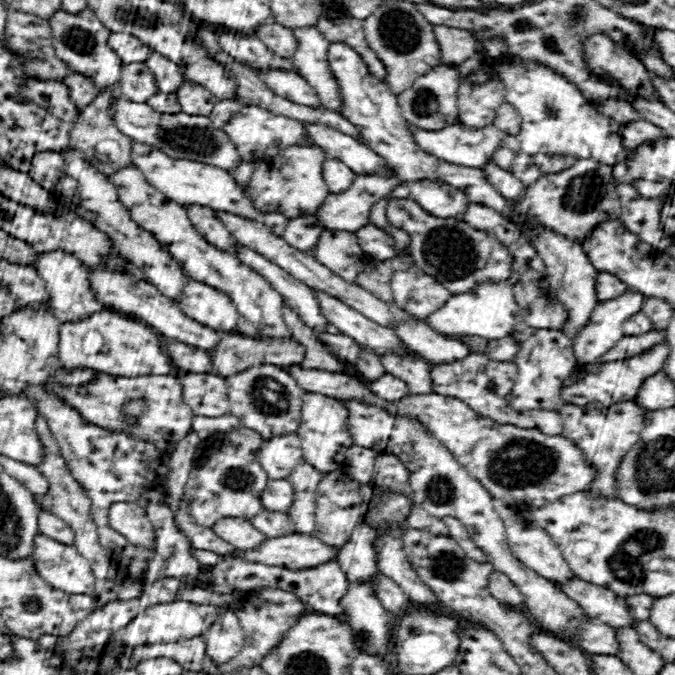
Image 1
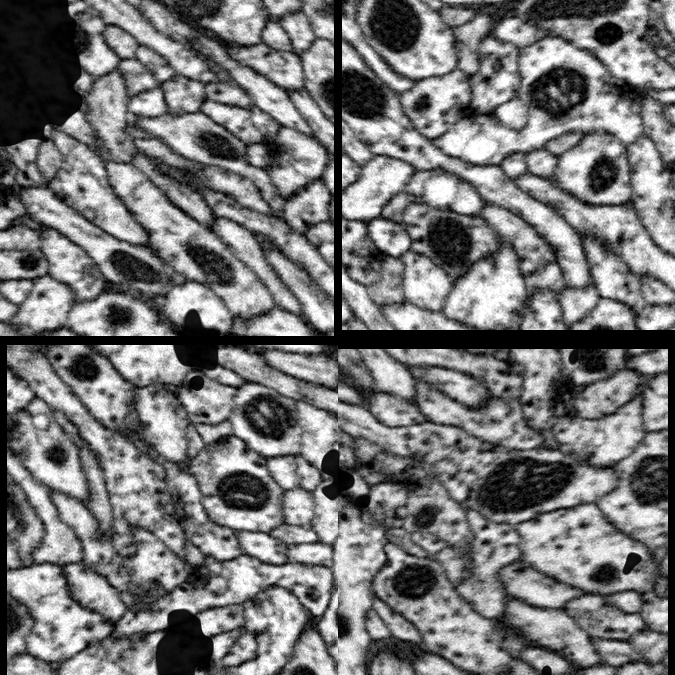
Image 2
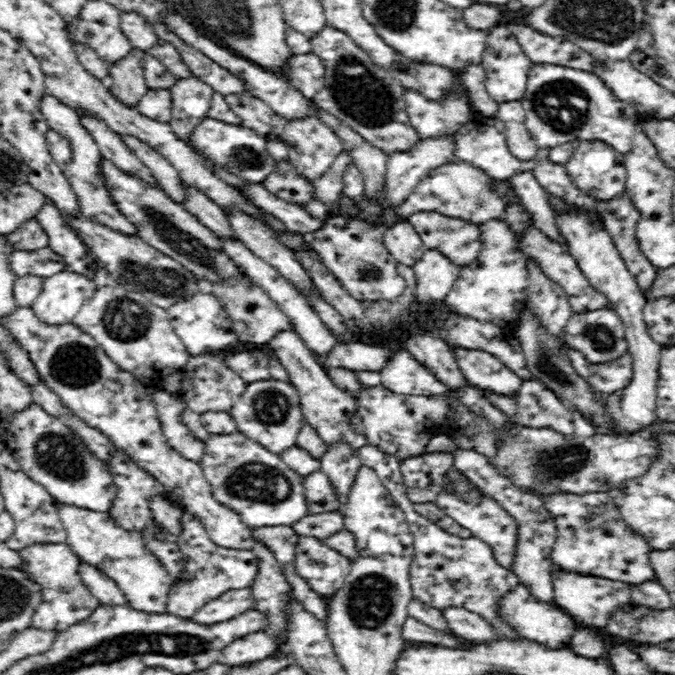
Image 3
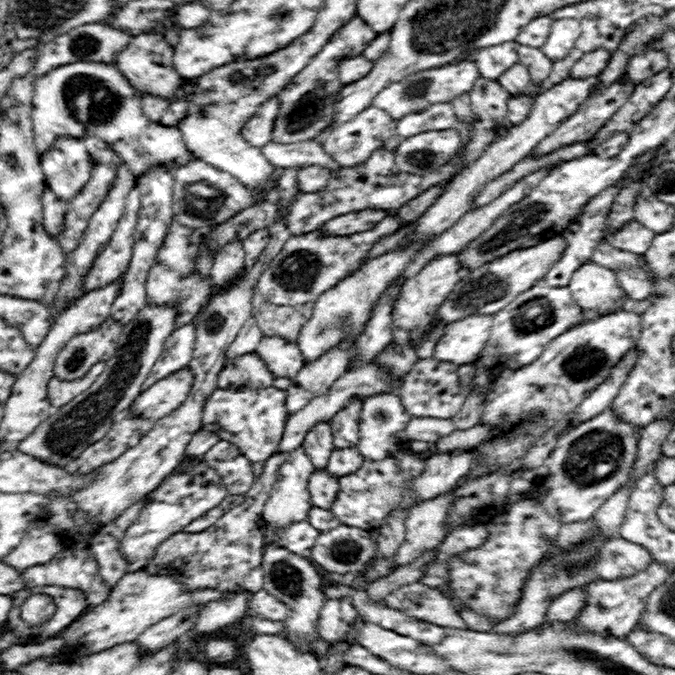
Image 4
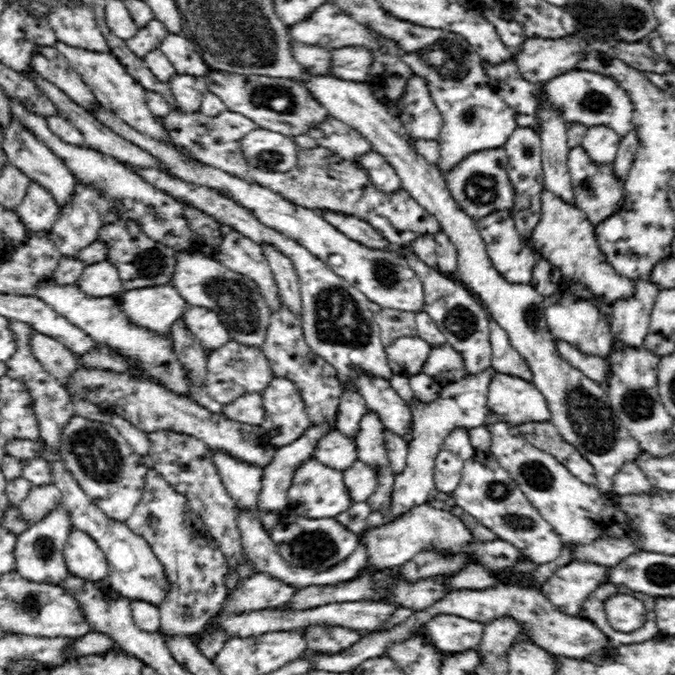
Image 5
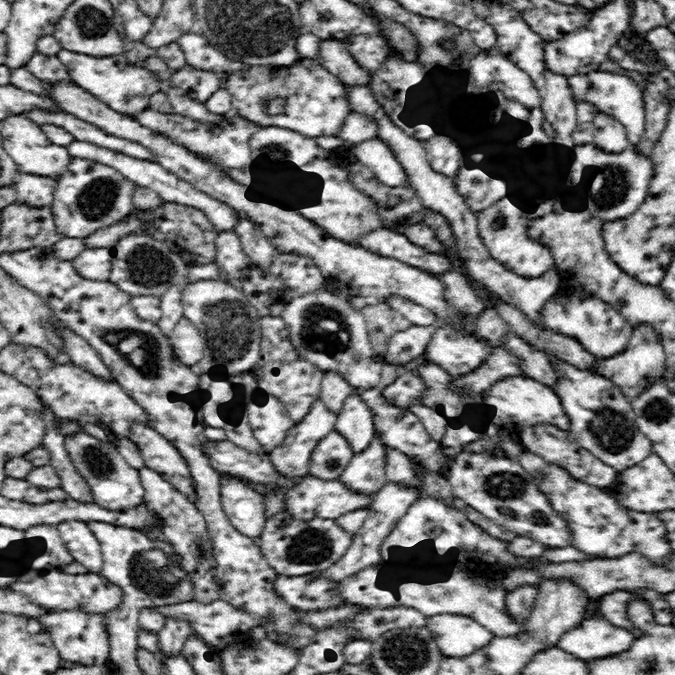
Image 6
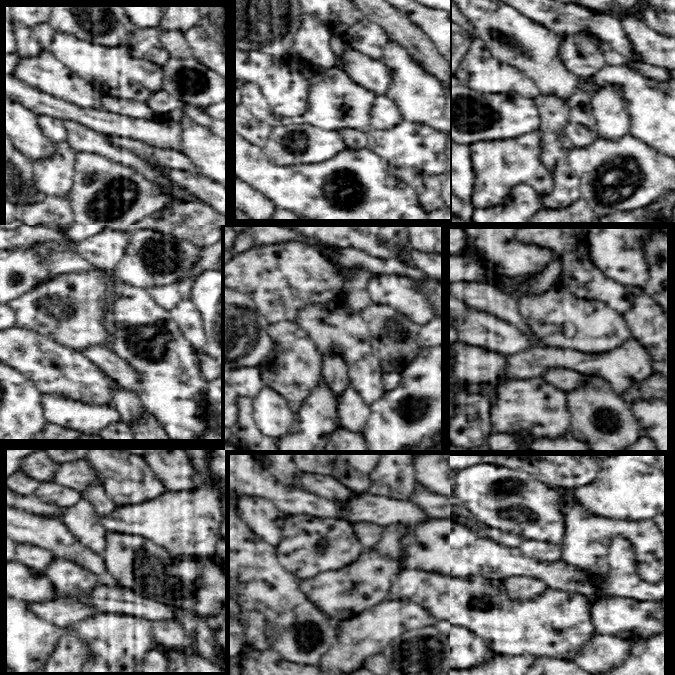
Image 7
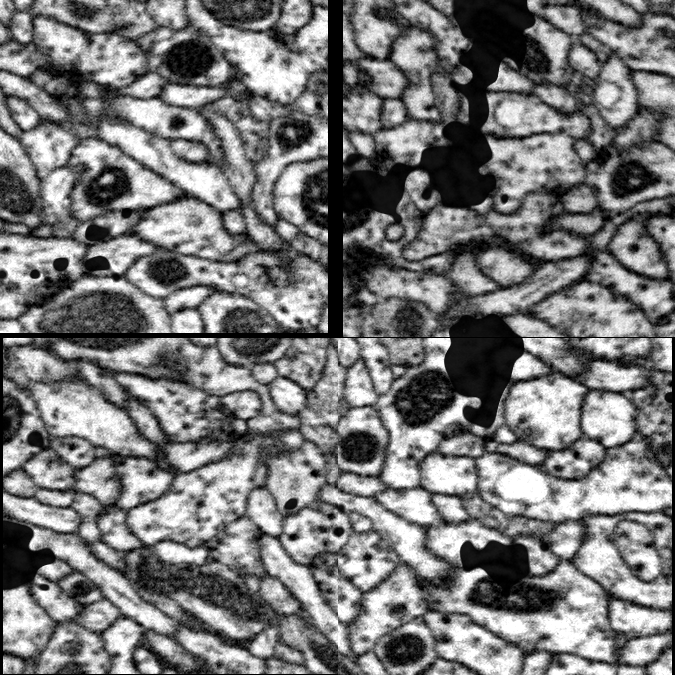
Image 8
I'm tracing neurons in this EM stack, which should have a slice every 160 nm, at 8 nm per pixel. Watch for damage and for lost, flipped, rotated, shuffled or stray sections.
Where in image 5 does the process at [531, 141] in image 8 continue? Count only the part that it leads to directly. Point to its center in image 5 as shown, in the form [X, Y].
[481, 184]

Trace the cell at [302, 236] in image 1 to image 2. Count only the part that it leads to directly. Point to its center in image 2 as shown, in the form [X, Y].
[312, 205]

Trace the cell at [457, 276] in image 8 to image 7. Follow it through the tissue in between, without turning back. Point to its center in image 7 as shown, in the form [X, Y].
[483, 296]

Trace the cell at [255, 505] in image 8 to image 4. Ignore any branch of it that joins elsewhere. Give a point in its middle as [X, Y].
[442, 471]

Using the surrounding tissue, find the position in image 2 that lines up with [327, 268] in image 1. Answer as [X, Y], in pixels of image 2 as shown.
[320, 268]

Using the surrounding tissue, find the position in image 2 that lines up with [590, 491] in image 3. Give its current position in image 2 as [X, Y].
[576, 506]

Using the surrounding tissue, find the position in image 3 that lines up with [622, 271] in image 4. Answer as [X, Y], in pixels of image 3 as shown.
[50, 270]

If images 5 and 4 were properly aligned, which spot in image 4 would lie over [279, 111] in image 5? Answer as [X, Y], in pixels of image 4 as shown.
[398, 107]

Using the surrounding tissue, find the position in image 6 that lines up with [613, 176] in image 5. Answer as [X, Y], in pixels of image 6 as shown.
[623, 180]

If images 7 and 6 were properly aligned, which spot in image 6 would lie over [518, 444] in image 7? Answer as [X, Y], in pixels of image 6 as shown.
[527, 442]

